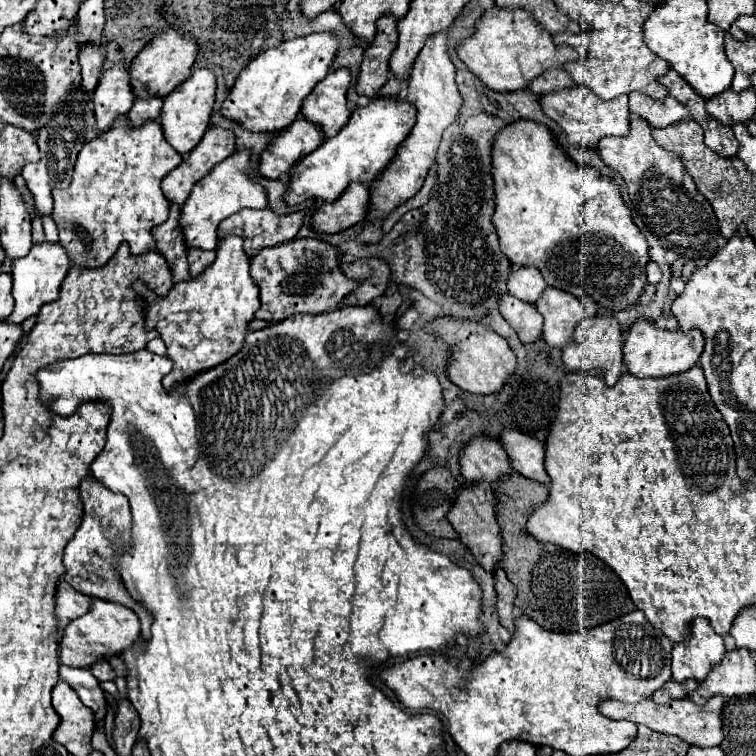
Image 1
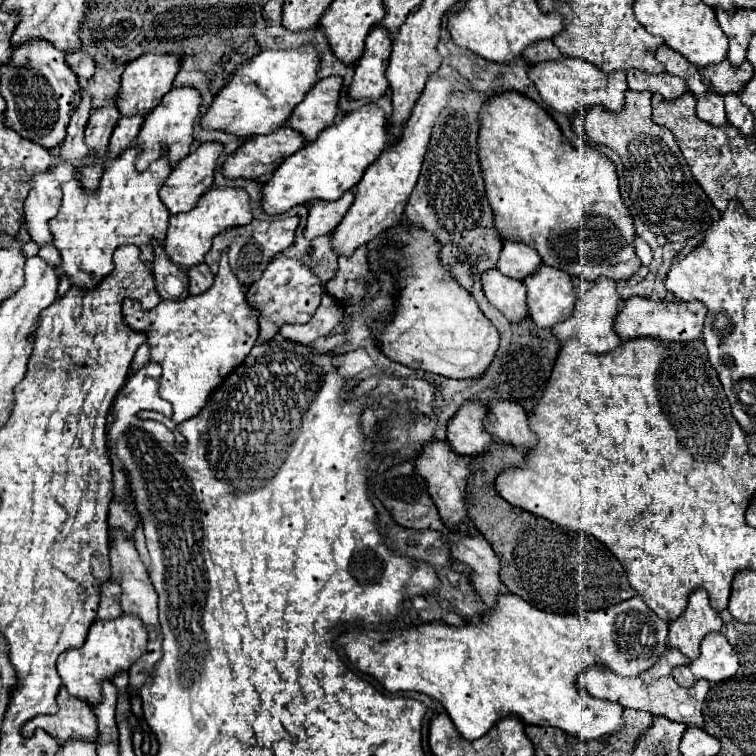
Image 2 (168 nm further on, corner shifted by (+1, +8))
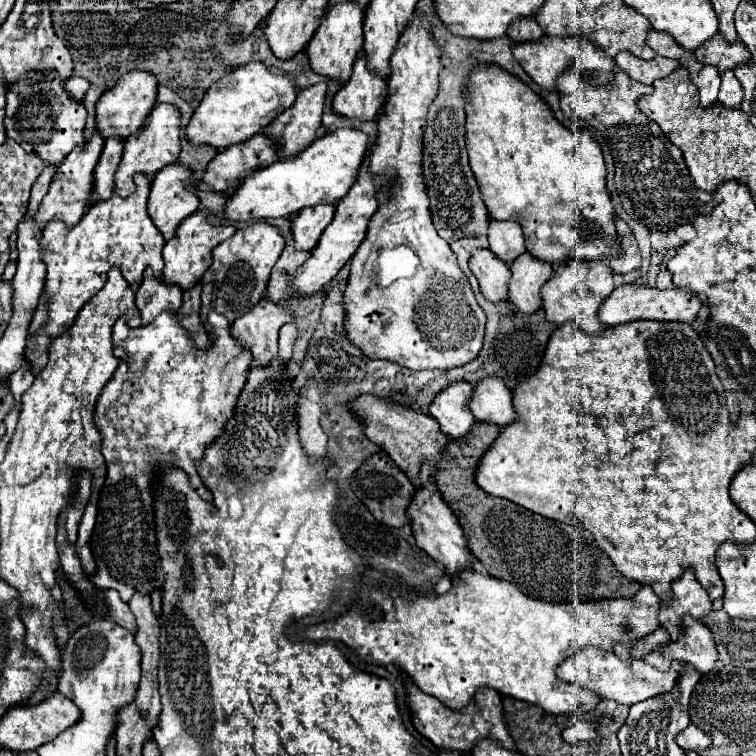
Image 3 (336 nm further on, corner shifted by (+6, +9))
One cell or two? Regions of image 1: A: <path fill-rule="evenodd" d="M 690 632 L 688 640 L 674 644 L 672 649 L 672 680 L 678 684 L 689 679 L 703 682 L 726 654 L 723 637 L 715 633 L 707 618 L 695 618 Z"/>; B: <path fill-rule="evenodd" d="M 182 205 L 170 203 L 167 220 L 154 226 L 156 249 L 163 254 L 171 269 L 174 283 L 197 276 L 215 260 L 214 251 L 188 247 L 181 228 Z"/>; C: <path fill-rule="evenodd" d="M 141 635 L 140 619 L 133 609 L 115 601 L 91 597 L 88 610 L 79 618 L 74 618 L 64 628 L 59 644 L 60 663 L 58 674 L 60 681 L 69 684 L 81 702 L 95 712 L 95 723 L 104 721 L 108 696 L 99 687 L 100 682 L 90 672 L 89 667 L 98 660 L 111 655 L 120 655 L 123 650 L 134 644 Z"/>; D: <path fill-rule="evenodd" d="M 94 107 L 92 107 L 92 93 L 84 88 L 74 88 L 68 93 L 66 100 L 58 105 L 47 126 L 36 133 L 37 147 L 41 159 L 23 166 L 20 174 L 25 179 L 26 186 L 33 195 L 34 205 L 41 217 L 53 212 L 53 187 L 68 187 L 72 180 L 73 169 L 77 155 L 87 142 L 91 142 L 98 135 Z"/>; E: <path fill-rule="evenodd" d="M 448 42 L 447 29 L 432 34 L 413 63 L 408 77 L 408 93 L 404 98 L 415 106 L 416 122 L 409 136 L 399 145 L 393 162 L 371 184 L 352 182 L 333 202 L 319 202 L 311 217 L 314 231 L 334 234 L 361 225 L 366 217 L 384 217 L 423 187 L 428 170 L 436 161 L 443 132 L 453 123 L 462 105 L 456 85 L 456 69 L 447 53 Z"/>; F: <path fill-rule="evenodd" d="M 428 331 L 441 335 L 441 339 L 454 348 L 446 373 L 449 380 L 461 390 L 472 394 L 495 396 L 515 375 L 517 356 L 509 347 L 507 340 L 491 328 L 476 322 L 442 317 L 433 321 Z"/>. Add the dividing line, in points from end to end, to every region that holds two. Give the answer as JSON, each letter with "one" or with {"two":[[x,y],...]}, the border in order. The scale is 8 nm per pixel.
{"A":"one","B":{"two":[[188,247],[186,257],[188,272],[191,276]]},"C":{"two":[[60,663],[86,667],[88,669]]},"D":"one","E":{"two":[[370,184],[370,204],[365,214],[366,216]]},"F":"one"}

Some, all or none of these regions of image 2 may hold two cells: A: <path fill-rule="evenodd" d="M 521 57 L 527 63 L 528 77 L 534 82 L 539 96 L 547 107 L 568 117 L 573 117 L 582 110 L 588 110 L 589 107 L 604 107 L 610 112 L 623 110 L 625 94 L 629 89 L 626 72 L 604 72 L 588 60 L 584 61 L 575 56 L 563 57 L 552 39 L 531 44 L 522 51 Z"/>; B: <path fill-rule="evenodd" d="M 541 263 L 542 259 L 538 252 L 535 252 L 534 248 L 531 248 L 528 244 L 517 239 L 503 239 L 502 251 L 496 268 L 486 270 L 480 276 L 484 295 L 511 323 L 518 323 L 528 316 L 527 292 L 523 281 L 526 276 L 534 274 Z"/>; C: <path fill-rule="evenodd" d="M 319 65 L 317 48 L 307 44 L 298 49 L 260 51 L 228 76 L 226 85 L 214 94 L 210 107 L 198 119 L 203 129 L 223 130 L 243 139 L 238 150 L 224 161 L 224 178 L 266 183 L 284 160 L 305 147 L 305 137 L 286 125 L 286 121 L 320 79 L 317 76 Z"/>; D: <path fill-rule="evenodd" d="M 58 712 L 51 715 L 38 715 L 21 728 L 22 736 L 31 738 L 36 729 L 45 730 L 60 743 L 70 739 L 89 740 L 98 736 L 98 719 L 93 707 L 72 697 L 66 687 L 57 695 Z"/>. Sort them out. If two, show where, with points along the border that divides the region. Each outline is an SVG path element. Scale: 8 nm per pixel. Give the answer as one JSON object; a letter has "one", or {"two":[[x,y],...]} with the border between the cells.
{"A":{"two":[[562,57],[544,61],[527,65]]},"B":{"two":[[496,267],[503,274],[522,281]]},"C":{"two":[[285,125],[277,127],[268,133],[252,135],[243,139]]},"D":"one"}

